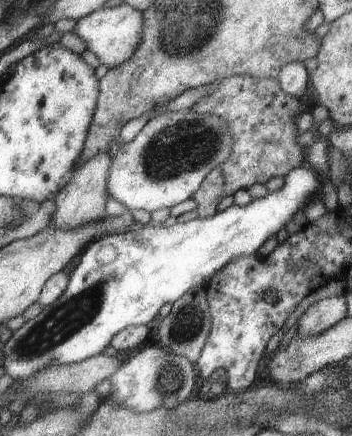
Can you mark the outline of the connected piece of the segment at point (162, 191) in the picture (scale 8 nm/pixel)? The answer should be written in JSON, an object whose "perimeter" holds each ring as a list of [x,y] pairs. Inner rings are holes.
{"perimeter":[[[184,108],[157,115],[143,125],[133,140],[120,143],[115,157],[110,159],[106,193],[127,206],[128,211],[169,209],[189,199],[203,178],[230,156],[233,141],[226,123],[211,112],[200,114]]]}

